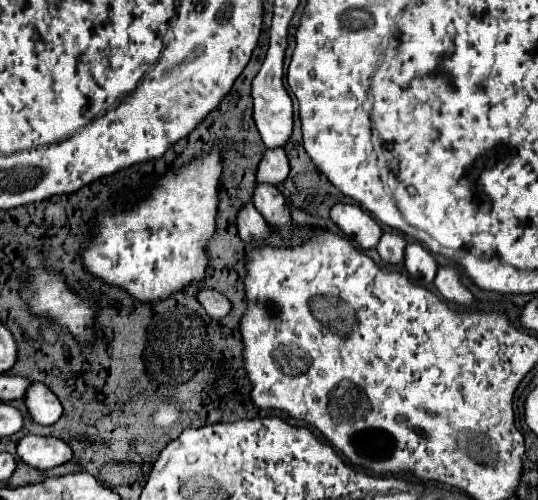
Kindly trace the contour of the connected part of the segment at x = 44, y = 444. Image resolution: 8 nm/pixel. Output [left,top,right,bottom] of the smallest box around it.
[16,435,72,469]

